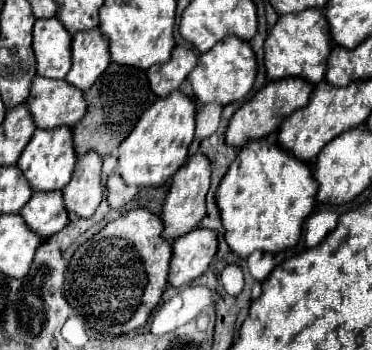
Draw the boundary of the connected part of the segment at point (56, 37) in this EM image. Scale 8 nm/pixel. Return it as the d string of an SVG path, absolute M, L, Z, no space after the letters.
M57 17L37 19L33 27L37 75L65 79L71 71L71 33Z

